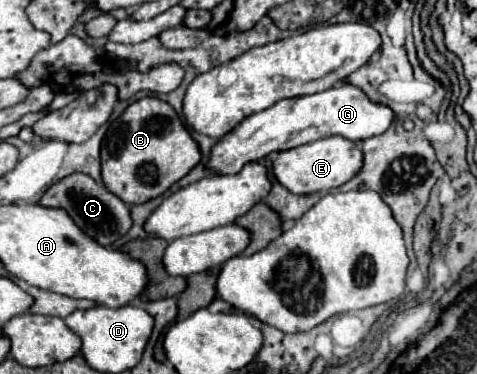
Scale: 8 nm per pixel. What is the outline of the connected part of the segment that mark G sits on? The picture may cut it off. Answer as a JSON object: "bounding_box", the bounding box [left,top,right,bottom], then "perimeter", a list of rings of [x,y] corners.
{"bounding_box":[204,82,394,174],"perimeter":[[[340,82],[312,96],[280,100],[274,106],[244,118],[212,146],[210,158],[204,166],[214,174],[236,174],[248,162],[258,162],[272,152],[292,150],[296,146],[310,144],[326,136],[342,136],[352,142],[378,136],[390,128],[392,120],[394,112],[388,106],[374,104],[360,88]]]}

